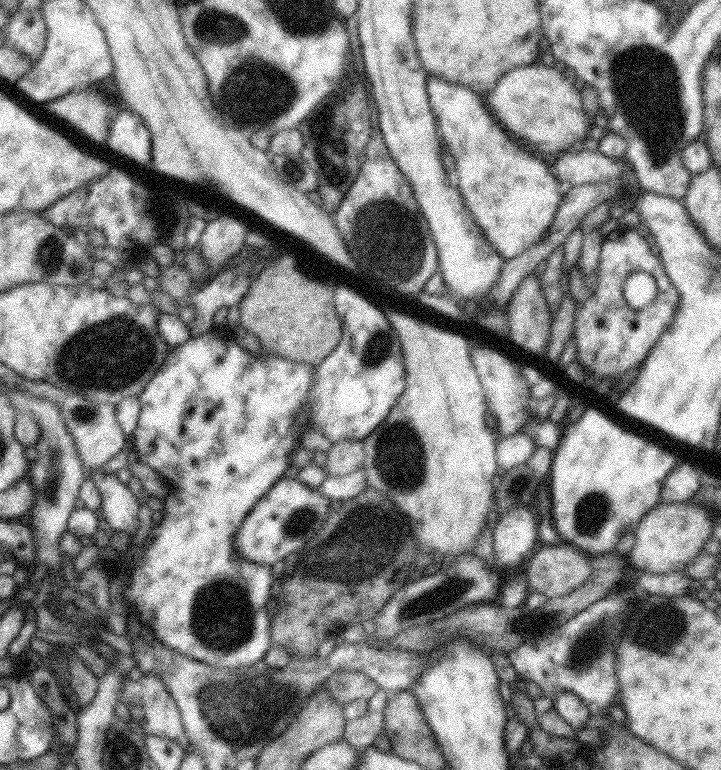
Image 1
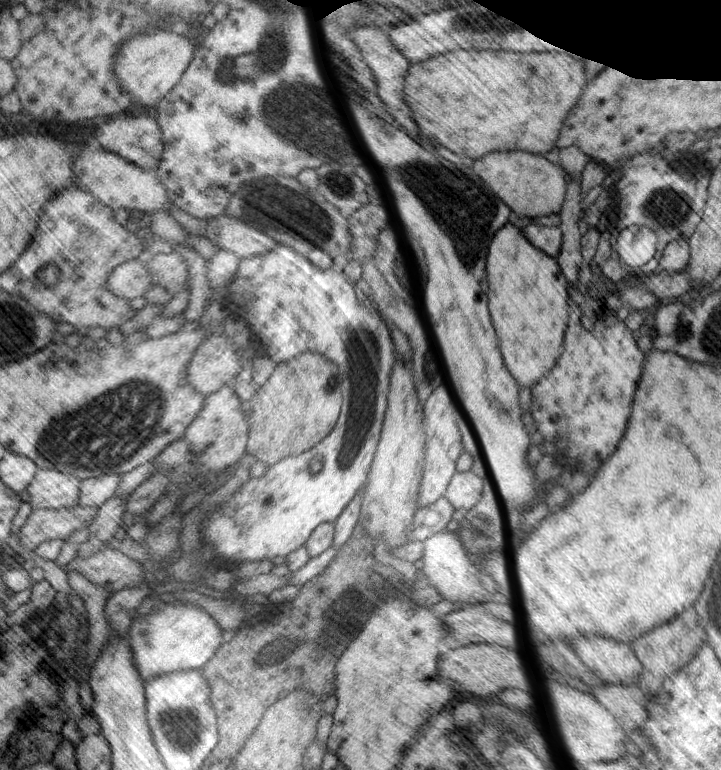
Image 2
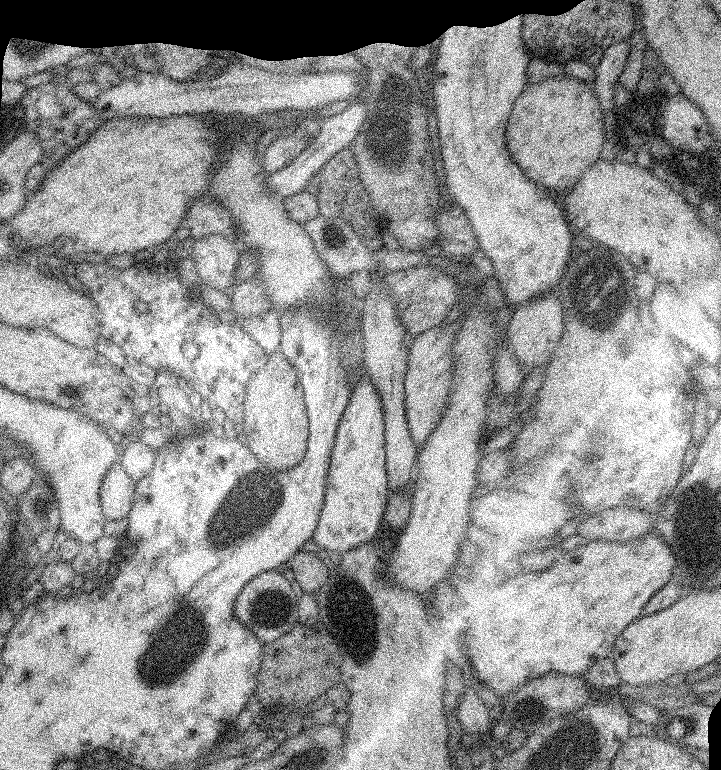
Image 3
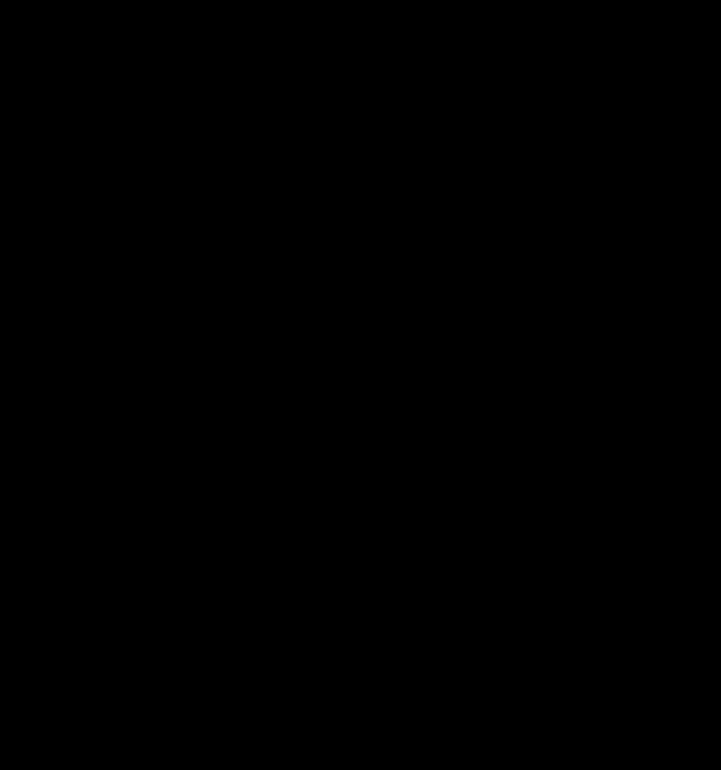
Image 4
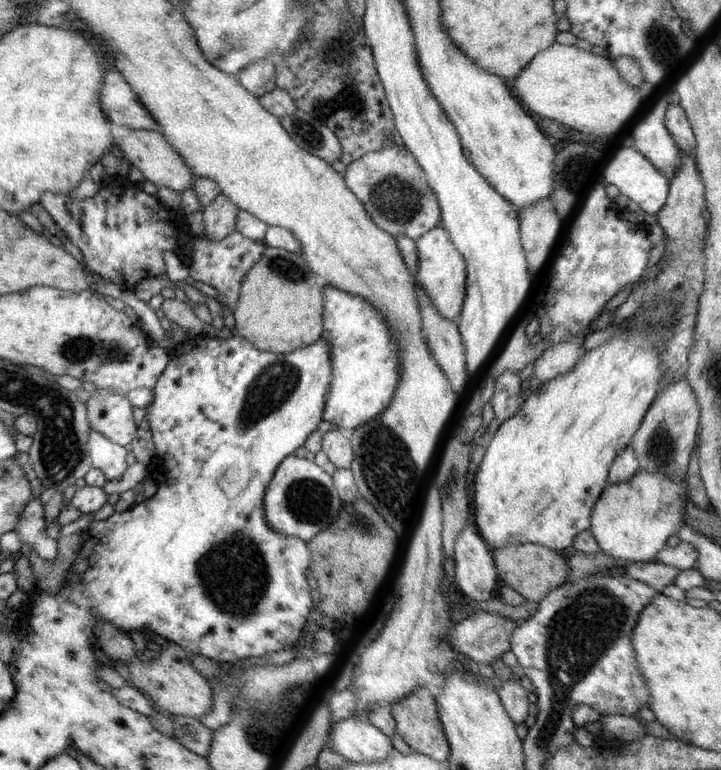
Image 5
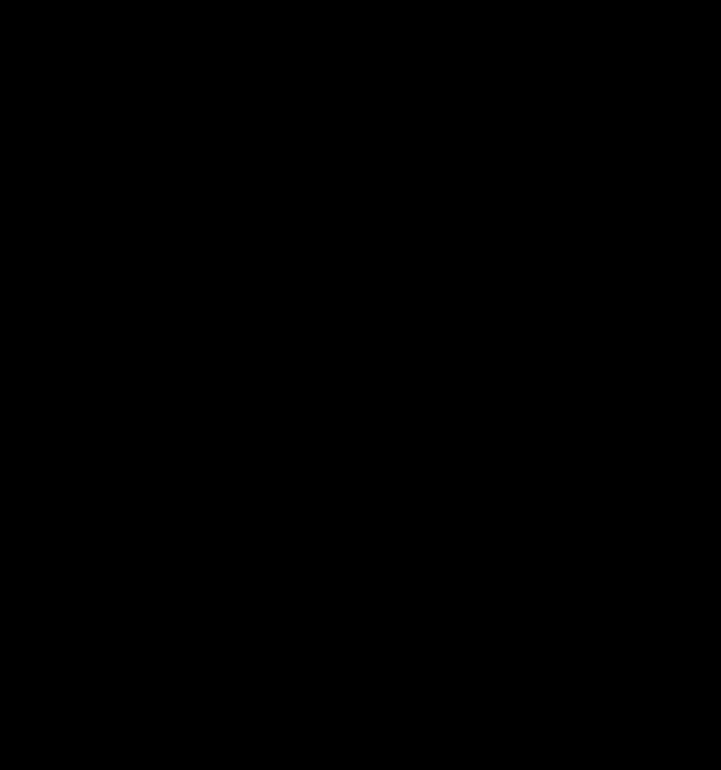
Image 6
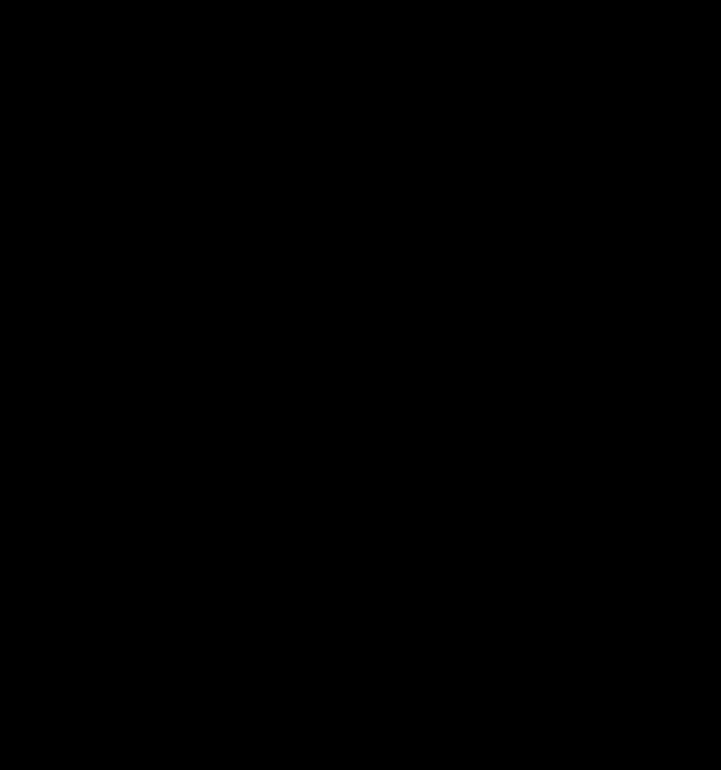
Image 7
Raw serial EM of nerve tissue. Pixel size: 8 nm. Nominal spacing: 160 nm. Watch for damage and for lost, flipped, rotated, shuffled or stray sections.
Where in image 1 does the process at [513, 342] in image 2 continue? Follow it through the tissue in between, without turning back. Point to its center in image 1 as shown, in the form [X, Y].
[516, 199]

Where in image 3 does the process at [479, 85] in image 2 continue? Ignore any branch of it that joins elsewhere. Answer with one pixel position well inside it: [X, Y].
[556, 130]

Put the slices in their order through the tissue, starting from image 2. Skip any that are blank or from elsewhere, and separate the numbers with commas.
2, 1, 5, 3

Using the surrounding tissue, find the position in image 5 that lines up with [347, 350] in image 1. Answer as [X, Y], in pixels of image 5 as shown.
[324, 349]

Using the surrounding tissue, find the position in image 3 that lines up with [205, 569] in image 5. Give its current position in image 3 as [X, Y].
[144, 677]

